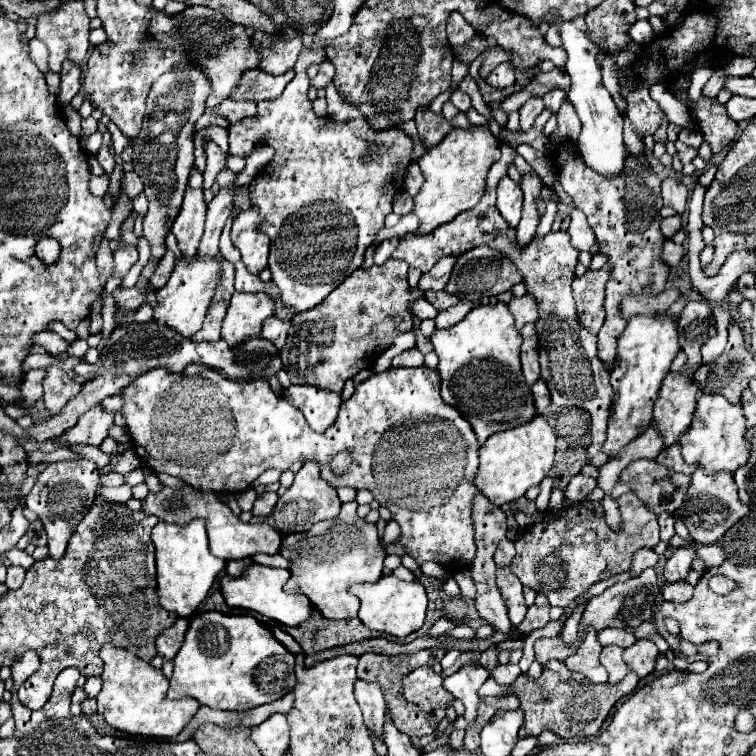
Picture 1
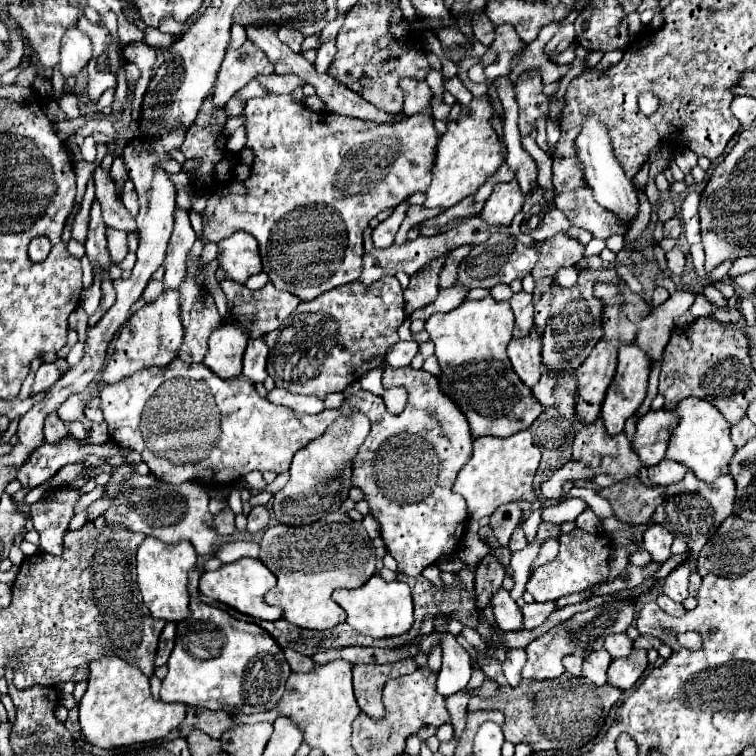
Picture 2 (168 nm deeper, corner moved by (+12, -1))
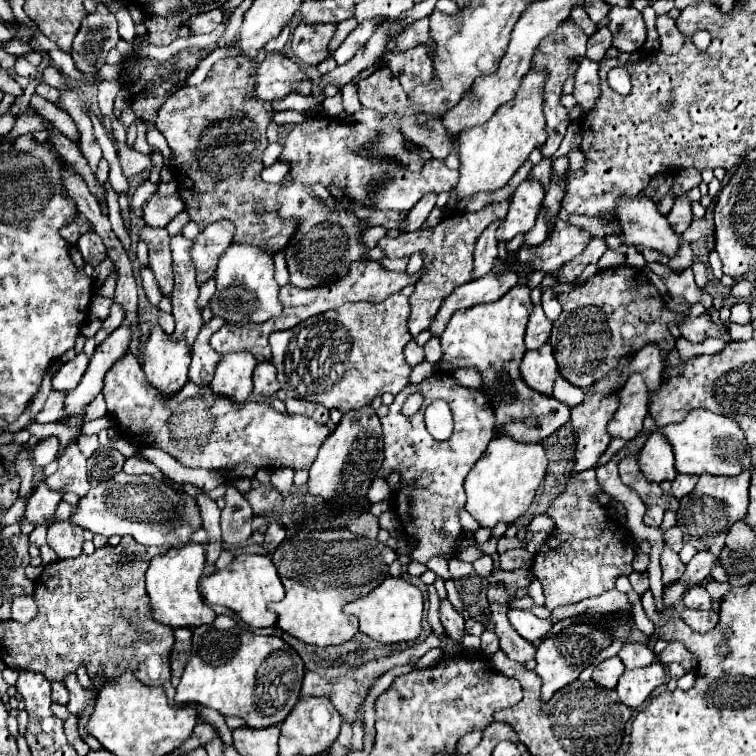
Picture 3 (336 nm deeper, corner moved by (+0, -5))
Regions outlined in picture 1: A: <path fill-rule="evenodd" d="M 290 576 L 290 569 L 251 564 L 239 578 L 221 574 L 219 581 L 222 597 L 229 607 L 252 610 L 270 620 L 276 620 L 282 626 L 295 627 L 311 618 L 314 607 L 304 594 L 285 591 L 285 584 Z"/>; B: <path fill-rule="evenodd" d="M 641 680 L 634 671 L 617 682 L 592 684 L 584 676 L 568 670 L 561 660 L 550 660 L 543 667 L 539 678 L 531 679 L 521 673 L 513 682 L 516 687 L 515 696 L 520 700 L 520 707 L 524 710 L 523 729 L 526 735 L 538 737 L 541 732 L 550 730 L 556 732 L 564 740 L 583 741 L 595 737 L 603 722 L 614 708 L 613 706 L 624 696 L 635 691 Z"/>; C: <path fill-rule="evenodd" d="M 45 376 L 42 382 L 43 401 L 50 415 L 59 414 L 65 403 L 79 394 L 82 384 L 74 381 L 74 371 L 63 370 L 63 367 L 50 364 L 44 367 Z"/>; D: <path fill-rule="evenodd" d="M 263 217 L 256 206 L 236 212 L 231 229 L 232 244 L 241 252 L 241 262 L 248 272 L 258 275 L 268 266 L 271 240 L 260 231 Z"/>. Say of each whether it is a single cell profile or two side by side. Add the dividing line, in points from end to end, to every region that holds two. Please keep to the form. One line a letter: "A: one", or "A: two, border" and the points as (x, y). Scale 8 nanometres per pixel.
A: one
B: one
C: one
D: one

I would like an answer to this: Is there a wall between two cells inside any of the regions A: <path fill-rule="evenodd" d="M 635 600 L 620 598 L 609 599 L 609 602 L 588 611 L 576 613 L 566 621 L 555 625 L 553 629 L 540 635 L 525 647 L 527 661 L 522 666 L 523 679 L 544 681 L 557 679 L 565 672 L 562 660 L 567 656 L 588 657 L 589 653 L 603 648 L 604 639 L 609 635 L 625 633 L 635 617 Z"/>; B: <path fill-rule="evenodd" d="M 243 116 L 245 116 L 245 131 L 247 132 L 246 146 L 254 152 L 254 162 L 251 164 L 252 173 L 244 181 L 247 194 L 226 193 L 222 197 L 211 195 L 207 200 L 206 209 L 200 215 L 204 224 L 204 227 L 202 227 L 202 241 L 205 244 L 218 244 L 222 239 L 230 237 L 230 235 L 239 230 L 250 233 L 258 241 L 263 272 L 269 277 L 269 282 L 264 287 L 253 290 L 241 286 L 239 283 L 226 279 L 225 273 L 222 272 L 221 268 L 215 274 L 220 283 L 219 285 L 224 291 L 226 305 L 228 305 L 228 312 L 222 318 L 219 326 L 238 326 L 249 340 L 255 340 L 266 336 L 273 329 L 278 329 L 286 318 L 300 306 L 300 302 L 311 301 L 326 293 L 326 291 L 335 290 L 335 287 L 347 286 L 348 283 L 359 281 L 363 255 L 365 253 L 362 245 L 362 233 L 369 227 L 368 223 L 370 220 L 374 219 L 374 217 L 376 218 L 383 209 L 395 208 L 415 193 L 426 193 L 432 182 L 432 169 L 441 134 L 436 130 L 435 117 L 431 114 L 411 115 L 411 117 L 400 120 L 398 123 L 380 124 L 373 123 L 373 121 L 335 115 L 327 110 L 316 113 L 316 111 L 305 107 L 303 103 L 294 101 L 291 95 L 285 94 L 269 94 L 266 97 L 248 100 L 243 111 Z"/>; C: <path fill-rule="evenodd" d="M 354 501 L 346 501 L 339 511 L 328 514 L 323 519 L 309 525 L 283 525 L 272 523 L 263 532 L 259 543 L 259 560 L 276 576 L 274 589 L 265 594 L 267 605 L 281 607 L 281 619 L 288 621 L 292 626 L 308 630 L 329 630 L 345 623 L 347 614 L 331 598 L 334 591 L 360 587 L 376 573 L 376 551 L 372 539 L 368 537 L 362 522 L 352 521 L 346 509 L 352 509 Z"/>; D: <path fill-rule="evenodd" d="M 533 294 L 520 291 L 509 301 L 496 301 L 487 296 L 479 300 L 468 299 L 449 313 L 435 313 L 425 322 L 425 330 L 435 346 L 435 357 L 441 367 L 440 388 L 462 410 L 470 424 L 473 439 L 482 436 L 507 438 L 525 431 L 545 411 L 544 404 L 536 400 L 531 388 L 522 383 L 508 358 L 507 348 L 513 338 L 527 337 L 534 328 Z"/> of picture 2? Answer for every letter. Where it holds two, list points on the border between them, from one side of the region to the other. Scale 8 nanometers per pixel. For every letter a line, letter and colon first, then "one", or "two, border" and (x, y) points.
A: one
B: two, border (269, 282), (282, 290), (290, 291), (301, 301)
C: one
D: two, border (509, 301), (514, 316), (513, 337)

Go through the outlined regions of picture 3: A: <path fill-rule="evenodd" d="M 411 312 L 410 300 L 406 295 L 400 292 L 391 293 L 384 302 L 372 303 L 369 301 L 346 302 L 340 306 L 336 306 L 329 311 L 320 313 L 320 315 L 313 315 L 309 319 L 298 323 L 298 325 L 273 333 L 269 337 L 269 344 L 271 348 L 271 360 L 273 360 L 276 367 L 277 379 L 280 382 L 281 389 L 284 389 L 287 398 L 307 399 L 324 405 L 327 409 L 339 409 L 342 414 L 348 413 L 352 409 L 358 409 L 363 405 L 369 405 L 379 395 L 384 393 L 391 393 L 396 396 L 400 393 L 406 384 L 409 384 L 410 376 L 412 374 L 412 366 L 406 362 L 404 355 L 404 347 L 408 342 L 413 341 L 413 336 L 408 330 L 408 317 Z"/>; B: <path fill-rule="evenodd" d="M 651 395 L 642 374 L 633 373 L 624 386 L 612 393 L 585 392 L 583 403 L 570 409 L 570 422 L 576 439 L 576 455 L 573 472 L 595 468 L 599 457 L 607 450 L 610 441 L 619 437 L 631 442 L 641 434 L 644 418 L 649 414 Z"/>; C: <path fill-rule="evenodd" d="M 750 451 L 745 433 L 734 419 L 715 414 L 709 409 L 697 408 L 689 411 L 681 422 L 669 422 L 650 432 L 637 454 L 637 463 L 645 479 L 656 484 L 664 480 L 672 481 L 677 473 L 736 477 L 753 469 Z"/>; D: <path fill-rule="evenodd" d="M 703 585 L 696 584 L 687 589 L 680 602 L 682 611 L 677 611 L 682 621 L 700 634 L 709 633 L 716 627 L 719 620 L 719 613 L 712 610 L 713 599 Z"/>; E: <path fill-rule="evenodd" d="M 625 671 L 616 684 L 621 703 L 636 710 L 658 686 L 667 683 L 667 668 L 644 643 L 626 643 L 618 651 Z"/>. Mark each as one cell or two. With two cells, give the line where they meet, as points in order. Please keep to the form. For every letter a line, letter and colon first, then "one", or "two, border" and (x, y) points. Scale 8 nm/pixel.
A: one
B: two, border (619, 391), (617, 408), (606, 427), (607, 432), (613, 437)
C: two, border (660, 429), (661, 434), (668, 441), (673, 451), (674, 468), (677, 472)
D: two, border (682, 606), (697, 608), (711, 610)
E: two, border (656, 660), (645, 666), (625, 669)

